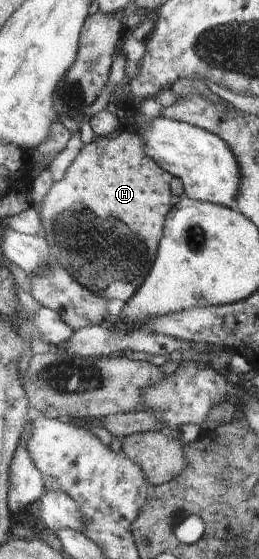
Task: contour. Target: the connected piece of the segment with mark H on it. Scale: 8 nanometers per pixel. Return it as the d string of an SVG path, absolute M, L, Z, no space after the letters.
M138 133L95 136L91 143L84 144L63 178L52 184L38 209L51 257L82 287L90 289L98 297L127 302L140 289L156 259L166 215L173 206L172 178L144 153L143 141Z

